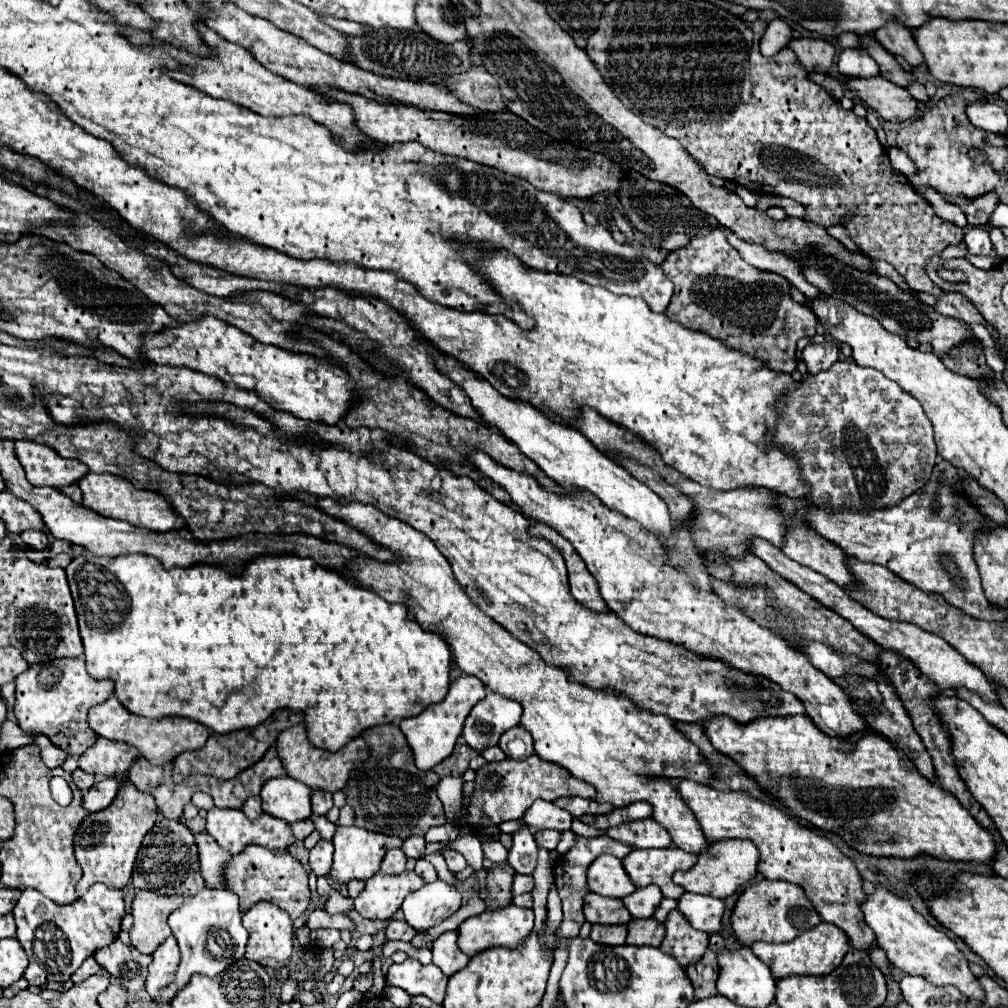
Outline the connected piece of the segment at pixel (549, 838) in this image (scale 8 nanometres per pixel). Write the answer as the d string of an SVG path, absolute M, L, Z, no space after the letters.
M537 830L533 834L537 846L545 848L545 850L555 850L557 844L559 844L559 838L561 838L561 832L547 832L547 830Z

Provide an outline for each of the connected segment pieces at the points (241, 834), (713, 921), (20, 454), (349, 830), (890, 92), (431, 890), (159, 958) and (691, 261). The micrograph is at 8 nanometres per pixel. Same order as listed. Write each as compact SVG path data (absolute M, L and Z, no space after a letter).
M213 808L207 814L207 832L217 840L217 844L221 848L225 848L231 856L241 854L245 846L249 844L257 844L263 848L275 848L275 850L287 850L293 842L295 836L291 832L291 826L279 818L273 818L269 814L261 814L255 820L249 820L241 810L221 810L221 808Z
M683 894L679 898L679 912L687 918L687 922L703 932L717 932L721 928L721 916L723 916L723 900L713 896L701 896L701 894Z
M17 440L17 458L27 474L27 480L33 486L63 488L73 482L79 482L89 468L79 460L59 458L57 452L51 452L45 444L35 444L29 440Z
M337 826L333 844L335 844L335 854L333 854L333 866L331 866L329 878L337 880L335 884L349 884L351 880L369 880L371 876L375 876L379 872L385 852L389 848L400 848L403 840L384 834L373 834L357 826Z
M883 76L847 80L847 86L883 120L905 122L917 116L917 100L905 88L883 80Z
M435 880L431 884L425 884L421 890L411 892L411 896L403 900L401 910L405 914L405 922L415 930L429 930L455 914L459 908L459 890L441 880Z
M169 936L151 956L153 956L153 962L149 964L149 976L145 980L145 990L153 998L157 996L159 990L167 988L175 980L175 972L181 962L177 940Z
M713 230L707 236L691 236L689 246L671 252L661 264L675 284L675 294L665 314L673 322L707 332L735 350L761 358L769 368L795 372L797 342L817 334L817 316L805 304L791 300L791 284L783 276L747 264L727 242L725 232Z

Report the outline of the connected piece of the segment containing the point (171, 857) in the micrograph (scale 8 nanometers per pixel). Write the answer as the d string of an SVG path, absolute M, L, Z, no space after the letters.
M161 818L155 828L151 828L151 832L147 832L147 836L143 838L141 850L135 860L131 884L135 890L153 890L159 894L195 896L199 890L203 890L205 880L199 872L197 844L191 830L179 820Z

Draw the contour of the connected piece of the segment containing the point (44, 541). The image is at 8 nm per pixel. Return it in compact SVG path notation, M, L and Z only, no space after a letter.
M27 530L21 534L21 540L23 544L29 548L29 550L45 550L49 546L49 538L45 532L37 532L37 530Z

